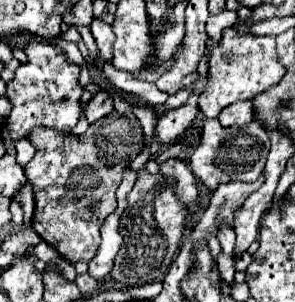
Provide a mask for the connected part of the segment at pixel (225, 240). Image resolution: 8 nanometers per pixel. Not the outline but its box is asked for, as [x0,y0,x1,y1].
[217,222,235,256]

